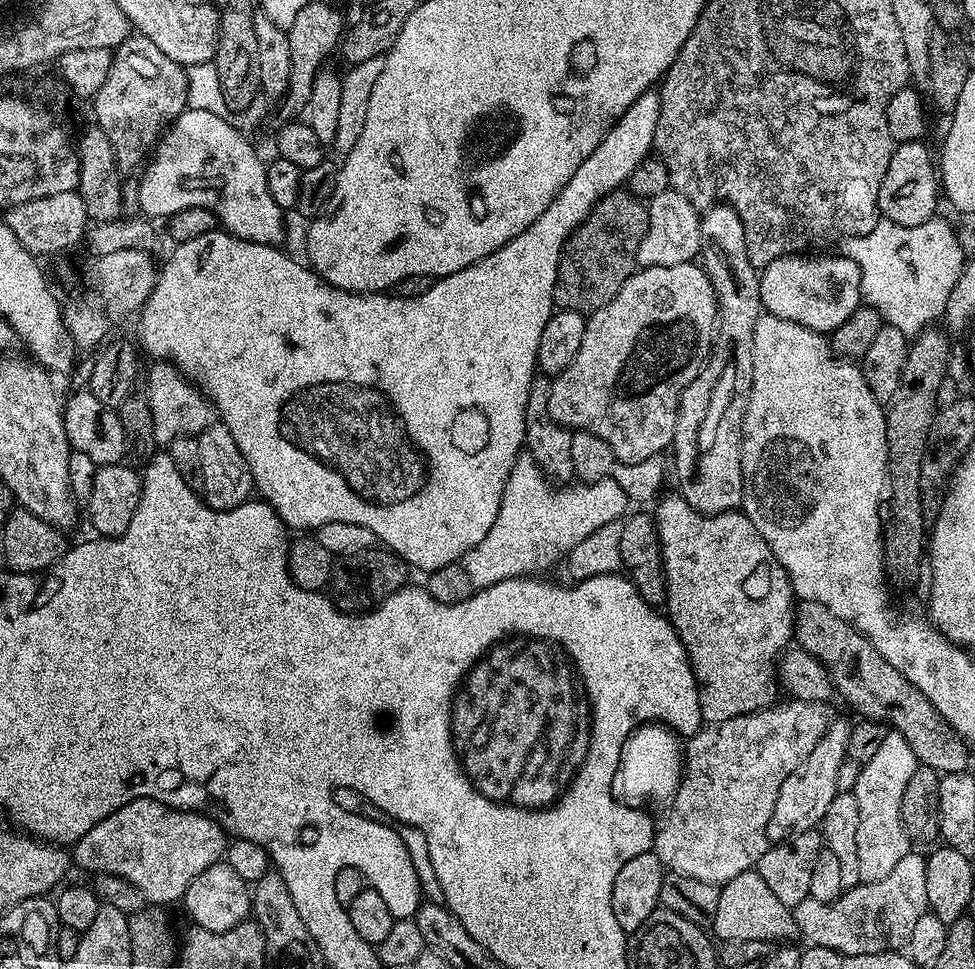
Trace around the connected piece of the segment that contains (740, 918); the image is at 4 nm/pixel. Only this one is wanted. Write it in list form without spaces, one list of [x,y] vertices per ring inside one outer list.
[[[746,871],[738,874],[732,881],[720,888],[718,898],[718,910],[714,910],[714,918],[710,925],[717,941],[726,940],[767,940],[769,942],[792,942],[797,939],[796,918],[793,909],[787,908],[778,898],[774,898],[774,893],[770,891],[770,886],[762,882],[762,878],[756,871]]]

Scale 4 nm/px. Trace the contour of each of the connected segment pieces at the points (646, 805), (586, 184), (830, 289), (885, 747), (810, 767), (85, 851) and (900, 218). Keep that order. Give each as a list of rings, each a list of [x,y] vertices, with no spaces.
[[[650,718],[646,722],[638,722],[637,725],[633,725],[633,728],[625,734],[624,742],[620,741],[619,745],[624,747],[618,754],[616,762],[619,775],[624,775],[625,788],[622,802],[628,807],[640,811],[653,810],[652,808],[667,809],[676,793],[682,773],[682,744],[676,733],[661,719]]]
[[[649,90],[643,92],[616,119],[615,124],[612,125],[612,131],[604,135],[602,142],[598,142],[598,146],[594,146],[594,154],[590,154],[590,158],[586,158],[586,162],[580,164],[579,172],[576,172],[570,178],[570,182],[566,182],[566,186],[562,186],[562,190],[554,198],[554,202],[550,202],[550,206],[546,206],[546,210],[542,210],[541,216],[538,218],[538,222],[534,222],[534,226],[530,226],[522,234],[518,234],[518,238],[510,238],[510,242],[506,242],[506,246],[494,250],[494,254],[482,258],[476,265],[471,264],[454,274],[439,277],[436,284],[430,286],[430,290],[426,290],[426,294],[418,294],[418,298],[402,298],[401,296],[385,294],[384,292],[347,292],[341,288],[335,288],[335,286],[326,283],[323,278],[312,271],[307,263],[301,262],[299,264],[294,257],[287,256],[283,252],[285,250],[283,247],[275,244],[255,244],[251,239],[243,240],[239,236],[232,235],[231,232],[217,230],[202,234],[198,238],[190,238],[190,242],[182,242],[173,247],[172,257],[165,264],[162,264],[156,277],[156,285],[153,287],[153,292],[142,307],[142,315],[144,314],[144,317],[136,324],[137,338],[135,337],[135,339],[138,341],[139,347],[143,351],[145,348],[152,355],[152,358],[156,360],[167,360],[168,363],[175,364],[177,370],[183,372],[211,400],[212,405],[216,408],[219,419],[230,430],[230,434],[234,434],[234,442],[238,442],[238,450],[242,450],[242,458],[246,458],[246,466],[250,466],[250,474],[252,475],[252,483],[255,491],[280,515],[282,522],[288,525],[289,529],[296,530],[296,528],[304,528],[300,530],[317,530],[330,522],[348,522],[354,523],[357,526],[366,526],[367,529],[374,533],[377,541],[383,547],[387,548],[389,552],[395,552],[405,564],[411,566],[413,569],[421,568],[421,573],[424,574],[438,570],[447,564],[455,564],[463,561],[464,555],[474,546],[478,546],[478,542],[482,542],[482,538],[486,538],[486,533],[489,532],[490,526],[494,526],[494,518],[498,518],[498,506],[502,506],[502,490],[506,490],[506,478],[510,478],[510,470],[514,466],[517,456],[520,455],[522,449],[525,447],[524,423],[526,422],[528,389],[531,388],[532,381],[538,372],[538,365],[536,363],[538,342],[542,342],[542,330],[546,330],[546,322],[551,318],[554,311],[552,295],[554,294],[554,282],[556,281],[558,266],[560,265],[560,256],[564,252],[564,243],[572,235],[573,230],[592,213],[593,206],[599,204],[603,196],[623,189],[627,185],[630,174],[634,174],[634,166],[638,166],[638,162],[642,162],[653,151],[656,142],[656,131],[658,130],[659,113],[659,91]]]
[[[789,254],[782,258],[774,258],[760,272],[760,303],[763,311],[769,316],[786,318],[790,322],[798,322],[810,330],[821,334],[831,334],[854,310],[861,307],[860,271],[847,254],[840,256],[808,256],[812,254]]]
[[[891,730],[874,758],[860,765],[854,791],[858,798],[858,874],[863,883],[886,878],[886,874],[910,854],[910,841],[902,826],[902,794],[917,767],[916,755],[910,750],[906,738],[901,732]]]
[[[840,718],[833,719],[829,728],[814,750],[806,755],[806,760],[786,780],[781,790],[768,824],[768,839],[772,842],[785,840],[799,832],[805,832],[819,825],[820,819],[826,814],[830,802],[836,797],[838,766],[843,764],[848,755],[848,733],[850,724]]]
[[[137,796],[135,800],[126,802],[114,814],[102,818],[81,840],[76,841],[70,856],[91,874],[118,874],[118,878],[126,878],[126,882],[134,882],[138,890],[142,890],[145,901],[156,904],[172,904],[183,901],[186,890],[202,870],[221,863],[225,859],[226,849],[230,843],[220,823],[211,820],[202,812],[184,812],[180,808],[172,808],[157,800],[145,796]]]
[[[915,140],[905,144],[896,144],[892,150],[890,166],[886,166],[886,178],[882,178],[882,186],[878,190],[880,215],[883,219],[894,222],[898,226],[922,226],[922,222],[937,215],[936,195],[942,192],[938,179],[938,164],[928,153],[927,143]]]

